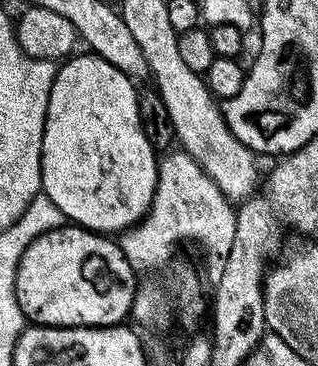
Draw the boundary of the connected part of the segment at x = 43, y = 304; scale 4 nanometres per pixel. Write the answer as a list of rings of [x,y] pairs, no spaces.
[[[66,224],[51,232],[43,232],[31,240],[31,248],[23,252],[17,273],[17,299],[30,323],[38,326],[99,326],[108,328],[126,321],[133,308],[133,297],[139,289],[138,275],[112,237]]]

